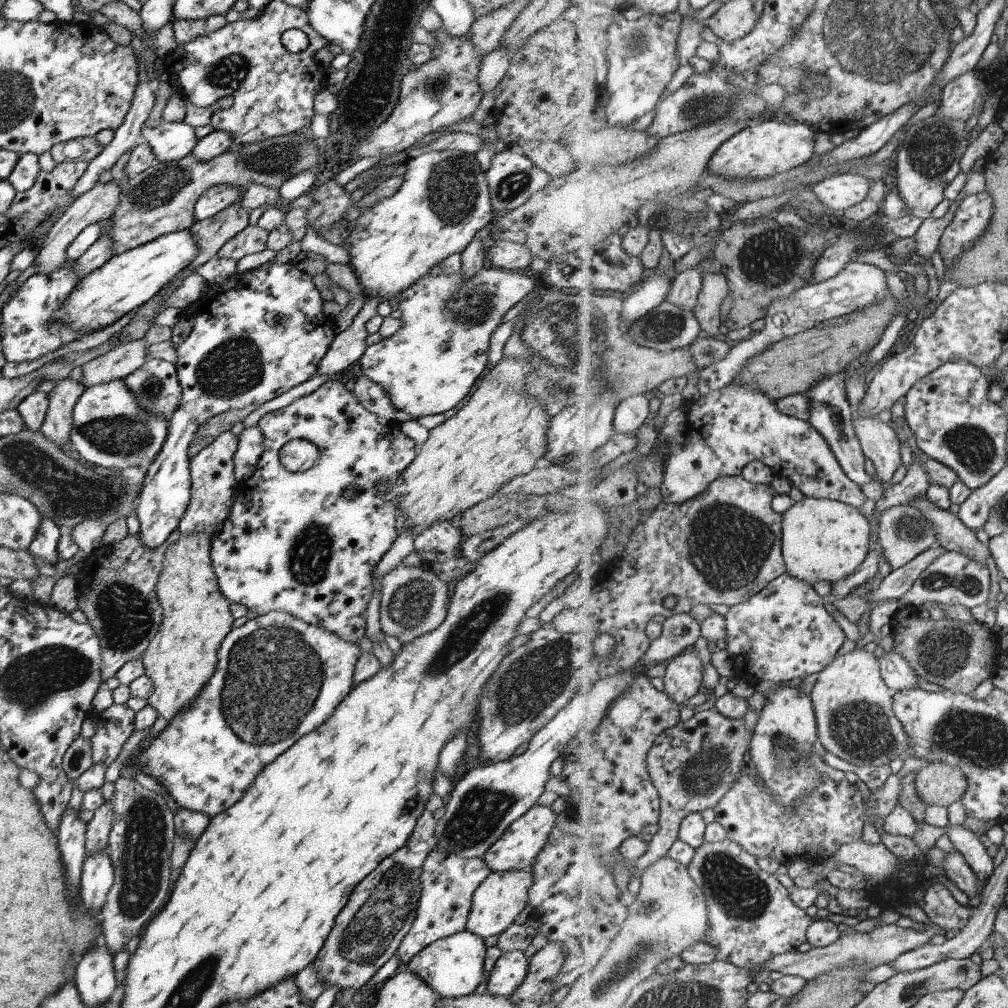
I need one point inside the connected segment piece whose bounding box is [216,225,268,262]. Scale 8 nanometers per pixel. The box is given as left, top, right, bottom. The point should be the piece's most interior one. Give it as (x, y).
(250, 239)

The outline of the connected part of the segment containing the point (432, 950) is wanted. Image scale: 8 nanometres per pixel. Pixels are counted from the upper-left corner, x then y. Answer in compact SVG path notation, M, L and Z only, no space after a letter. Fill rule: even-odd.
M465 929L451 936L437 939L422 948L405 965L417 975L437 996L448 999L473 993L477 985L484 979L483 959L486 951L483 939Z

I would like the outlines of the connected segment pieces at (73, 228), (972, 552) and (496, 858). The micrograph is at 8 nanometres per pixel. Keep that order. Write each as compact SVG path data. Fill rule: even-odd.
M104 179L95 183L89 190L79 195L57 218L55 224L50 226L46 232L44 240L39 247L38 254L34 256L35 275L45 275L52 273L55 269L61 268L66 261L66 248L69 243L87 226L94 222L101 222L110 218L116 204L119 202L120 187L117 182L111 179L105 182Z
M921 497L912 502L933 521L937 530L937 544L944 546L947 551L966 554L972 559L985 563L989 558L990 546L977 540L975 531L969 528L958 516L945 509L937 508L928 498Z
M535 803L527 812L516 818L503 834L485 851L482 859L491 871L529 871L536 854L547 838L555 831L555 813L551 807Z

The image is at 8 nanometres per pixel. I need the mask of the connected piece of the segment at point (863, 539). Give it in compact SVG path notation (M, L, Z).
M805 496L785 511L782 524L782 553L790 575L815 584L819 580L835 583L852 575L864 563L870 550L870 522L861 511L838 500Z

